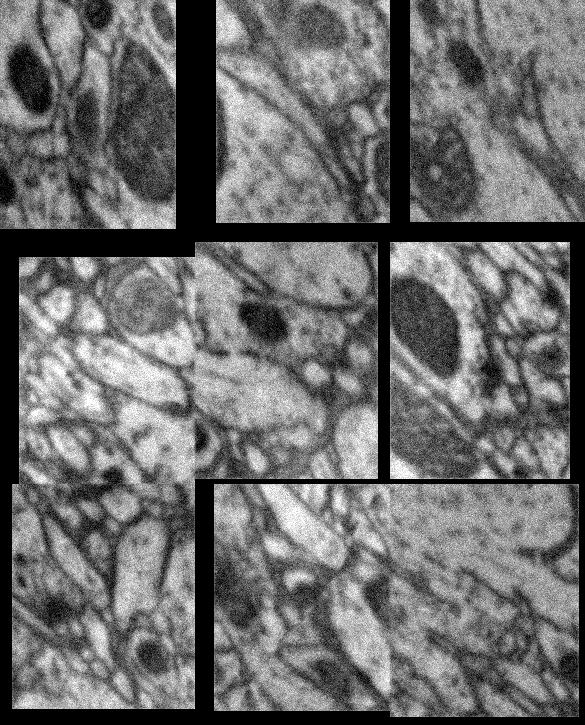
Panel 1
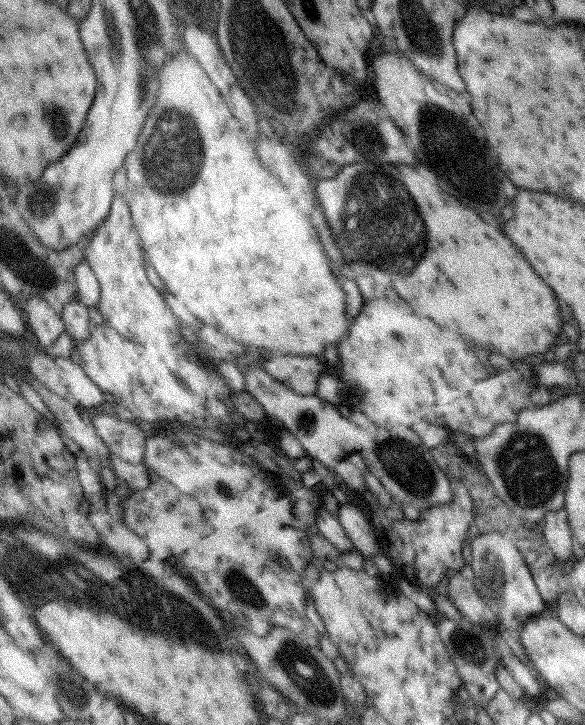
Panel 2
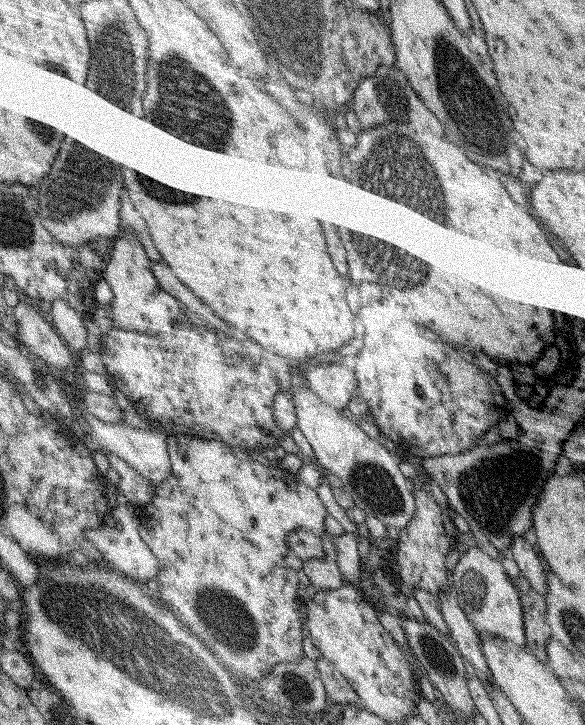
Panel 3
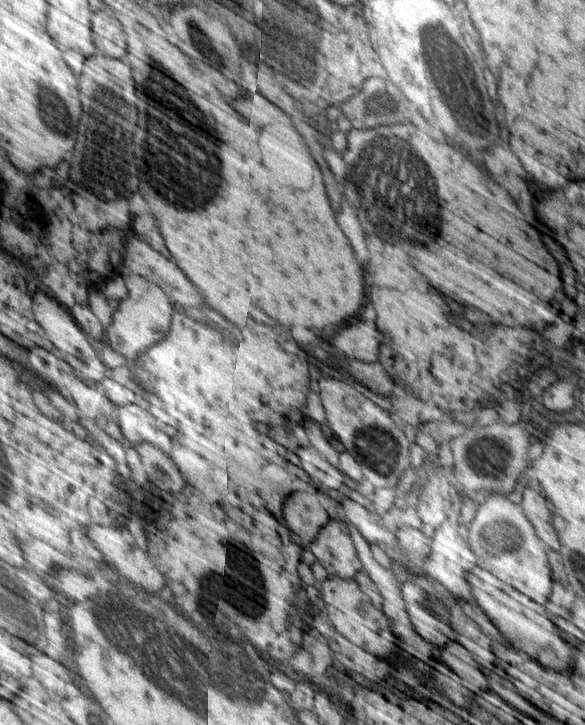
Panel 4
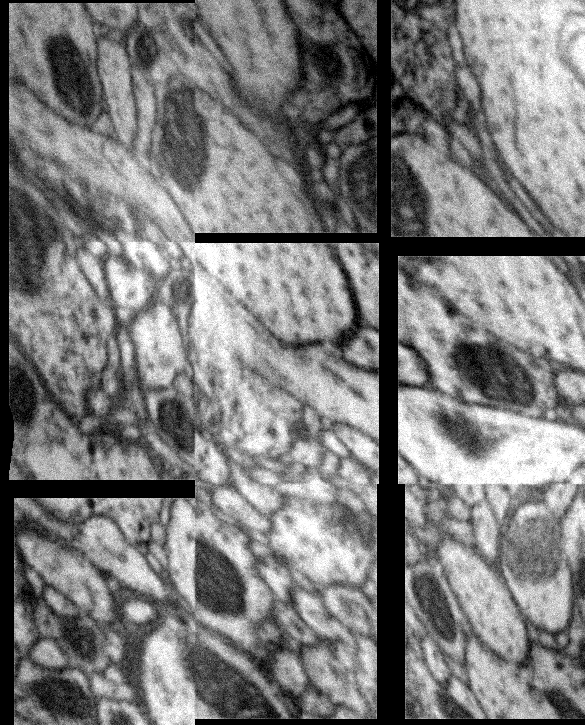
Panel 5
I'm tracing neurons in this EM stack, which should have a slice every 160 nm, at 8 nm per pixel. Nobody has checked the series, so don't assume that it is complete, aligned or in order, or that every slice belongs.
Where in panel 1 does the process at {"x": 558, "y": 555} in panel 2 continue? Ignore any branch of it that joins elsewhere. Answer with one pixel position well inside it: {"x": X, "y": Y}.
{"x": 319, "y": 464}

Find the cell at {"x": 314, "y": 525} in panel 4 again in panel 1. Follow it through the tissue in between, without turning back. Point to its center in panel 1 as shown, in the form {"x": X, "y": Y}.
{"x": 493, "y": 279}

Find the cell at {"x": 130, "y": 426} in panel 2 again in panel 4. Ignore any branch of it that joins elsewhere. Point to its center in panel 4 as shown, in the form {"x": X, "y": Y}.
{"x": 162, "y": 473}

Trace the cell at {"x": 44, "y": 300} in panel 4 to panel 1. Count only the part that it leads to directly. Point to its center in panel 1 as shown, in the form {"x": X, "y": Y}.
{"x": 73, "y": 560}

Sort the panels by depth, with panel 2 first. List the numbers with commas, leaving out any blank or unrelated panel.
2, 3, 4, 1, 5

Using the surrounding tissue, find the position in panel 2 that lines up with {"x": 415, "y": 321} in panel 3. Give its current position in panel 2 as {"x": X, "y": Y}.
{"x": 412, "y": 308}

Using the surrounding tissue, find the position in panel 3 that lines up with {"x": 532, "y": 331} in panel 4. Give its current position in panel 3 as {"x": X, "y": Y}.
{"x": 523, "y": 368}

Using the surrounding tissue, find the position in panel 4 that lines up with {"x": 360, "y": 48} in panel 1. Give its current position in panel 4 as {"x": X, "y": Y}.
{"x": 347, "y": 48}

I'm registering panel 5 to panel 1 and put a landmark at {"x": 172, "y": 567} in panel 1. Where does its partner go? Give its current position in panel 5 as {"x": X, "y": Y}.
{"x": 188, "y": 321}

